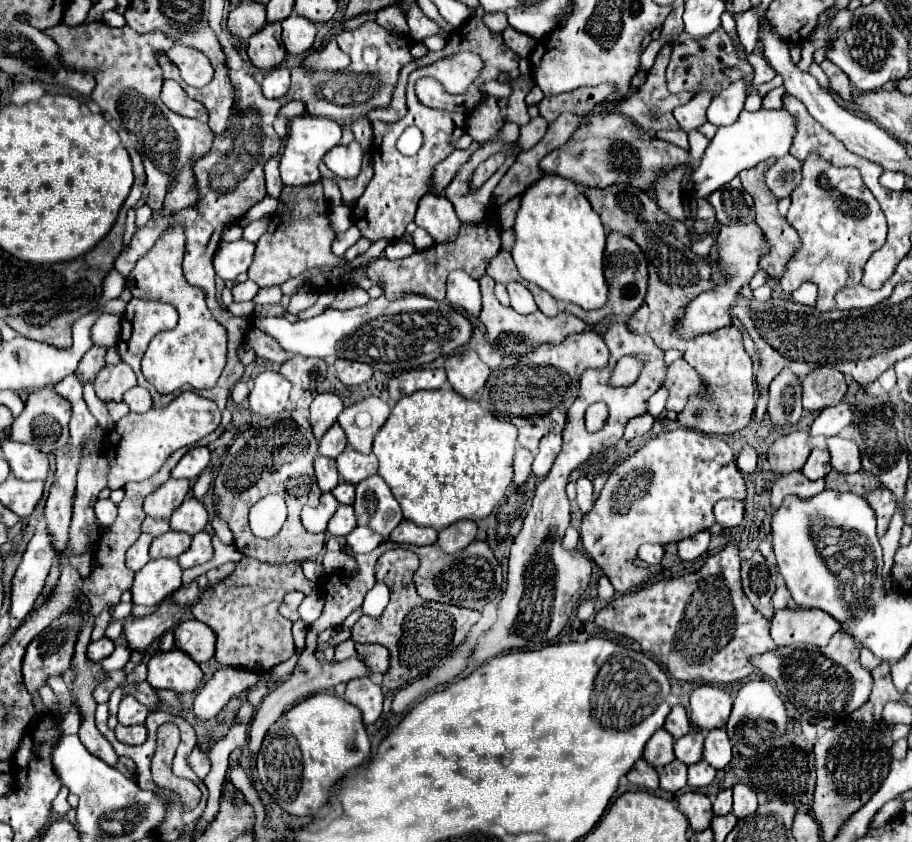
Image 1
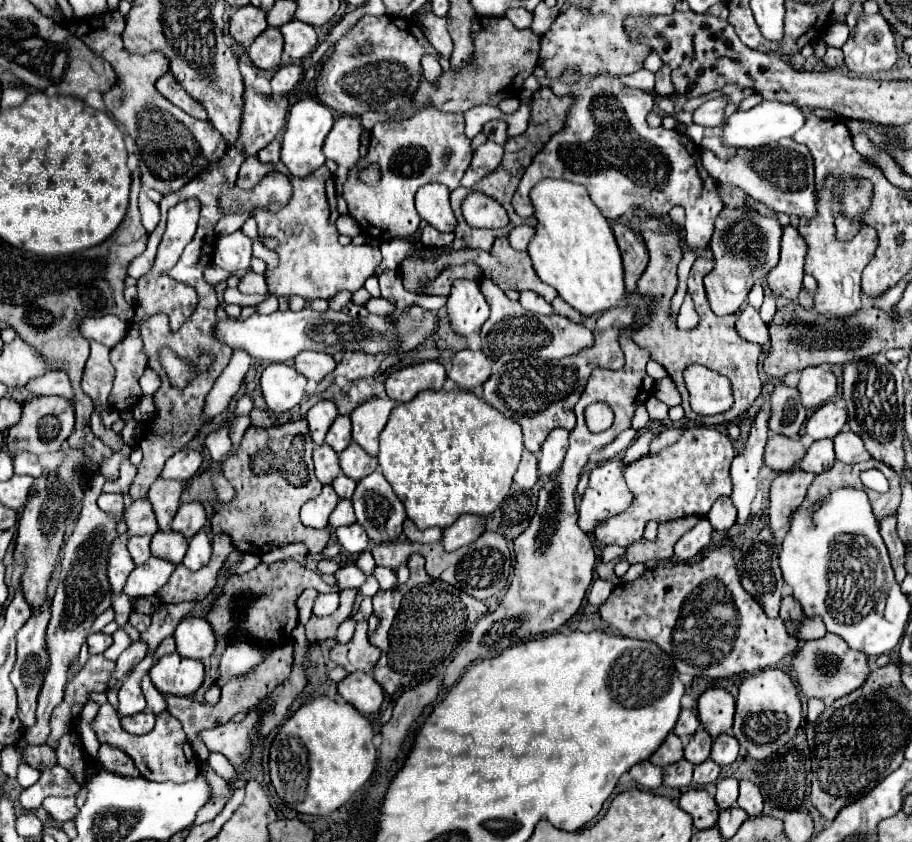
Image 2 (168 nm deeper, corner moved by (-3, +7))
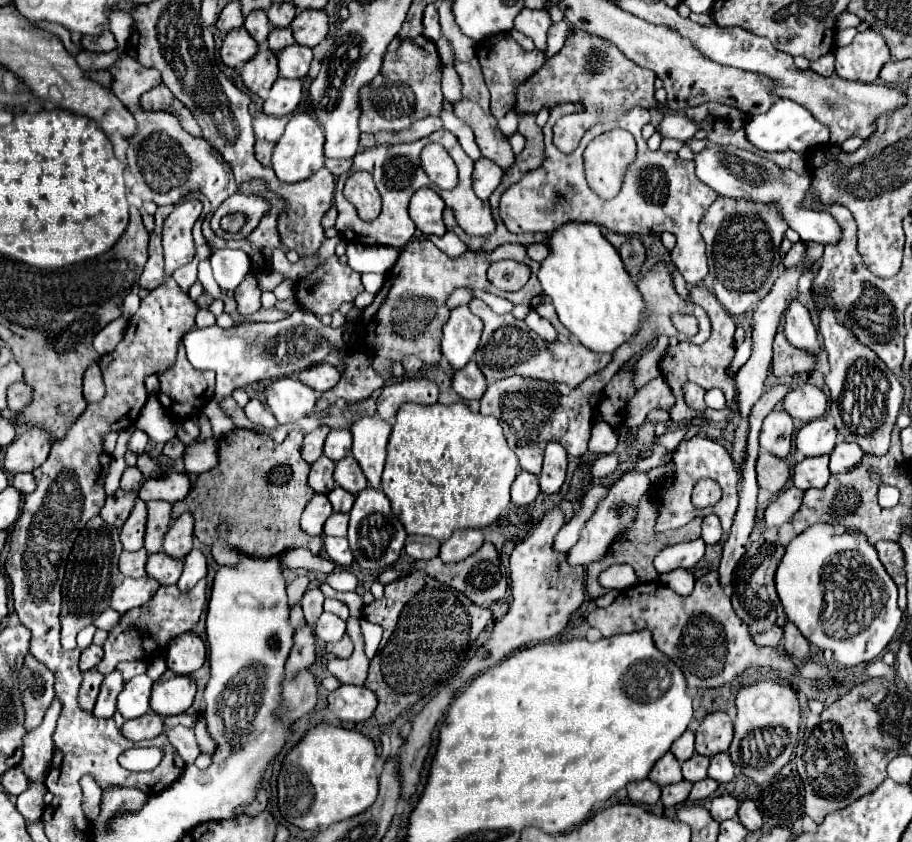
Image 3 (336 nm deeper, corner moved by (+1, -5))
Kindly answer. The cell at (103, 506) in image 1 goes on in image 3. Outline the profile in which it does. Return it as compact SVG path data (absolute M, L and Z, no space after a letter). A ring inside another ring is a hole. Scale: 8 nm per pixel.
M117 490L115 496L111 496L111 498L105 500L105 504L103 504L99 516L101 516L105 522L109 522L109 524L113 524L113 526L119 528L119 526L125 524L127 516L129 516L129 512L131 512L133 500L135 500L133 494L127 494L127 492L123 492L123 490Z

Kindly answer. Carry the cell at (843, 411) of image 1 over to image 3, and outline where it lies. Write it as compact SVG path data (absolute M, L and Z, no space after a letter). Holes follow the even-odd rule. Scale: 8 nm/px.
M817 418L807 422L797 432L797 450L805 456L823 456L831 454L831 450L837 444L837 430L833 420L829 418Z

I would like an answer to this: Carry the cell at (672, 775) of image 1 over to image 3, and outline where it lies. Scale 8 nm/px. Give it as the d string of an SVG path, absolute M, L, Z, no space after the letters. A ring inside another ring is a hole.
M681 780L677 784L669 784L669 786L663 786L661 788L661 802L665 806L675 806L675 804L681 804L687 800L689 792L691 792L691 782L687 780Z

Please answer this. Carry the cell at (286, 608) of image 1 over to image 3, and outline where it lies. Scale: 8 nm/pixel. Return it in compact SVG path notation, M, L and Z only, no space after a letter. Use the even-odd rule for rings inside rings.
M311 588L305 592L303 600L301 600L301 608L303 608L303 614L305 614L305 620L307 624L313 628L313 624L317 622L317 618L321 616L323 612L323 600L325 596L321 594L319 588Z

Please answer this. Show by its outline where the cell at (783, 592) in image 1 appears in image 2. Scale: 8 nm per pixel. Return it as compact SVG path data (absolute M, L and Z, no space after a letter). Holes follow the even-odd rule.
M785 596L781 602L781 618L791 624L799 624L803 620L803 610L793 596Z

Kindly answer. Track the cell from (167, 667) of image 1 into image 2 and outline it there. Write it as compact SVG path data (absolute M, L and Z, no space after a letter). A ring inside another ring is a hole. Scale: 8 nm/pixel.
M177 652L163 656L151 670L149 678L161 694L191 696L203 684L203 664L199 660L181 658Z

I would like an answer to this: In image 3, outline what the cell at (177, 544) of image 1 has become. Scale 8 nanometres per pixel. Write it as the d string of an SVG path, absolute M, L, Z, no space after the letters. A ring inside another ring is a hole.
M165 552L149 554L145 570L159 584L177 584L179 576L183 572L183 562L179 558L173 558L173 556L165 554Z

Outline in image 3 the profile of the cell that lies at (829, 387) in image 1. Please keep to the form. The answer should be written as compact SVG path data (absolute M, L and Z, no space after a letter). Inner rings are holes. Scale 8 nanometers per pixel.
M813 384L795 386L783 400L785 412L789 412L799 422L811 422L813 418L823 416L827 408L827 396L821 388Z

